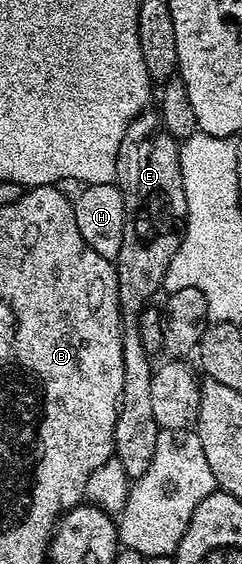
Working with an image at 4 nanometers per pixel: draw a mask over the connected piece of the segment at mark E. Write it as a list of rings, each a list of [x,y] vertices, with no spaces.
[[[152,110],[141,111],[139,116],[136,116],[130,121],[128,127],[124,130],[124,135],[119,137],[118,147],[115,149],[114,155],[116,158],[116,179],[115,183],[119,185],[122,198],[125,204],[125,232],[122,238],[122,248],[118,251],[114,261],[116,265],[116,277],[118,278],[118,298],[120,299],[120,318],[124,333],[122,334],[122,394],[120,395],[120,413],[116,419],[116,426],[114,432],[114,440],[116,451],[114,453],[115,459],[120,460],[125,472],[130,478],[137,478],[138,476],[146,473],[146,468],[150,466],[150,460],[154,455],[154,448],[157,445],[158,434],[161,430],[159,425],[156,424],[153,413],[153,402],[150,398],[151,380],[154,371],[154,364],[151,364],[150,353],[146,350],[146,346],[142,346],[142,334],[140,333],[140,315],[144,309],[149,307],[152,295],[156,291],[161,291],[164,279],[166,278],[166,270],[170,266],[170,262],[174,258],[174,254],[178,250],[181,240],[184,239],[184,223],[188,220],[188,207],[186,206],[186,186],[182,182],[182,170],[184,165],[182,163],[182,148],[178,143],[175,136],[170,134],[170,130],[166,130],[166,126],[162,122],[159,111]]]

